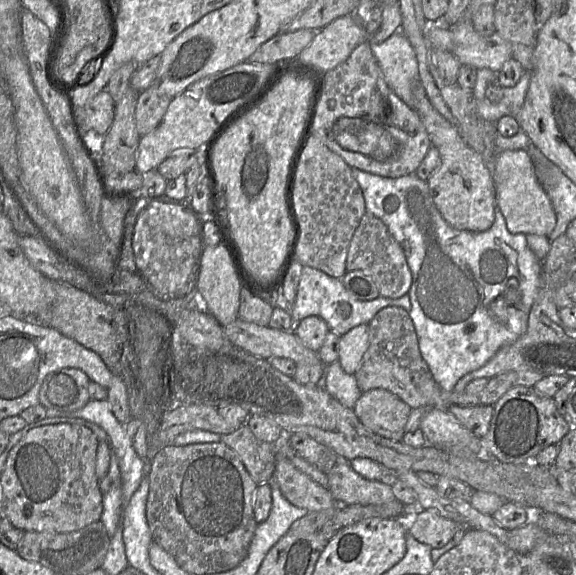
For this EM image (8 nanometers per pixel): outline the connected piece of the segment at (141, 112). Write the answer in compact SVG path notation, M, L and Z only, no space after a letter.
M152 86L139 92L135 119L140 136L152 132L161 123L172 98Z

